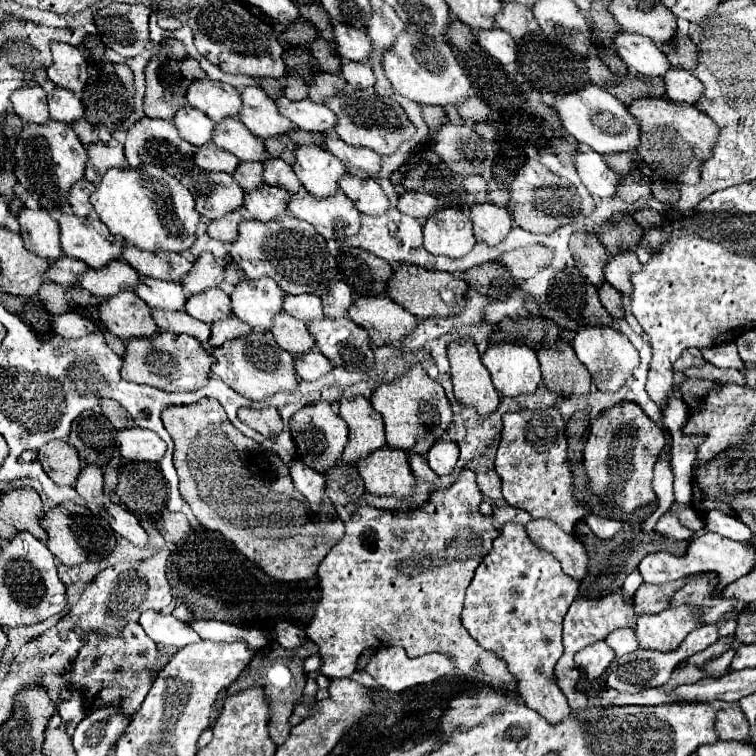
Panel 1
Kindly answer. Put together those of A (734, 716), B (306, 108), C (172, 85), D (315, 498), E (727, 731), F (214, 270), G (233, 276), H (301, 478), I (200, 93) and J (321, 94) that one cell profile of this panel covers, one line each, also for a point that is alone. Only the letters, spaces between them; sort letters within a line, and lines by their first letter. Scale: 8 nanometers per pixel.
A E
B
C
D H
F
G
I
J

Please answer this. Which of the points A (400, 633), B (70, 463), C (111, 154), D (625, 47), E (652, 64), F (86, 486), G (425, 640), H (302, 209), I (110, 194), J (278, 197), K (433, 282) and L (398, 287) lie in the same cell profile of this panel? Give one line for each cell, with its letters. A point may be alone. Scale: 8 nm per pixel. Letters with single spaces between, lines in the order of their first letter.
A G
B
C
D E
F
H
I
J
K L

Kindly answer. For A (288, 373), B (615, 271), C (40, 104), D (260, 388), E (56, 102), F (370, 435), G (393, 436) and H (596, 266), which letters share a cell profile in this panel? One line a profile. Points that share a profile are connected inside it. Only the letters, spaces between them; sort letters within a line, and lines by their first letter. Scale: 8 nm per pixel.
A D
B
C
E
F
G
H

